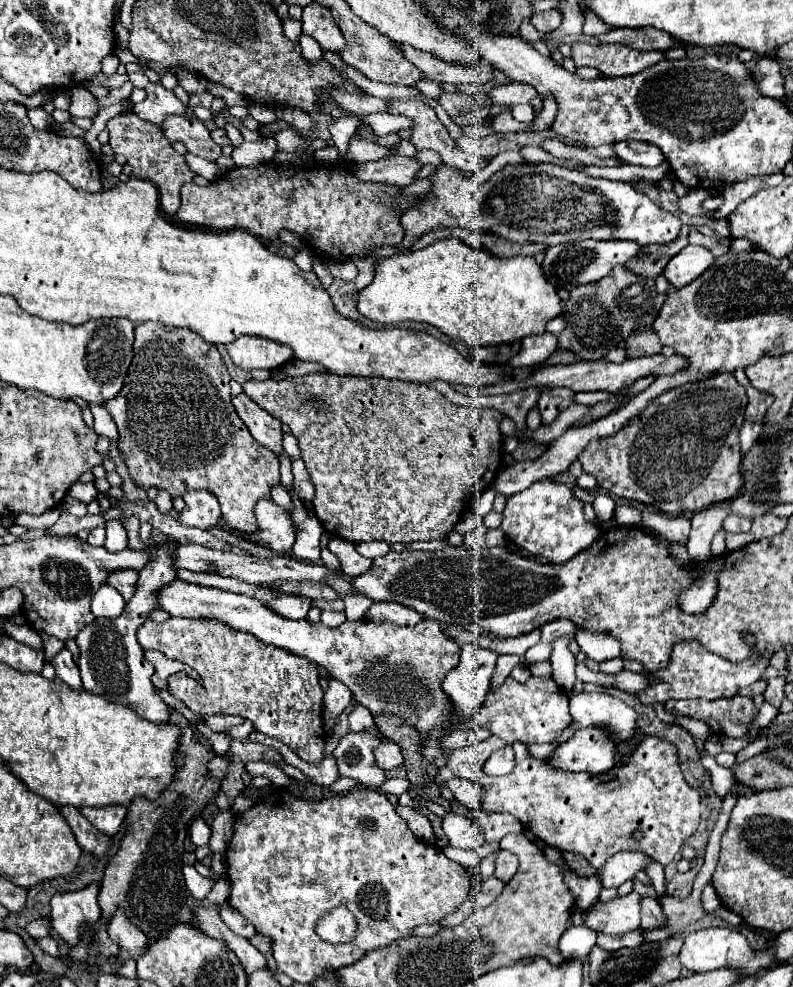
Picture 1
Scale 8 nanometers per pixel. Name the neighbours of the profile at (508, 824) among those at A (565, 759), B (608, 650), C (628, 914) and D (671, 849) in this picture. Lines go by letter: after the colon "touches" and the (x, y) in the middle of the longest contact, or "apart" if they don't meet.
A: apart
B: apart
C: apart
D: touches (505, 812)

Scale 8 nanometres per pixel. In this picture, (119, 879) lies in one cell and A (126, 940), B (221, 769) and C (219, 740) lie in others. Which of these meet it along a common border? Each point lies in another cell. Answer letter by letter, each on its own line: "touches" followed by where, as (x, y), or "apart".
A: touches (130, 920)
B: touches (206, 770)
C: touches (206, 740)

